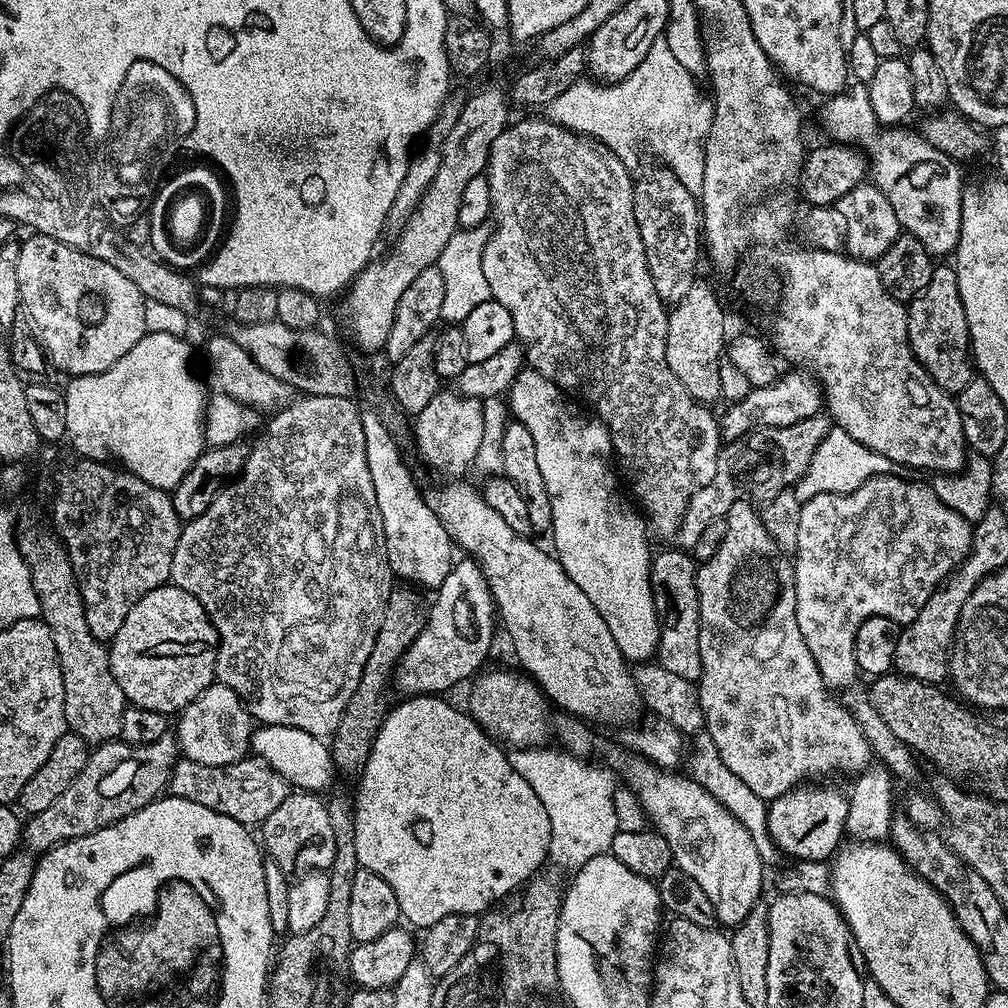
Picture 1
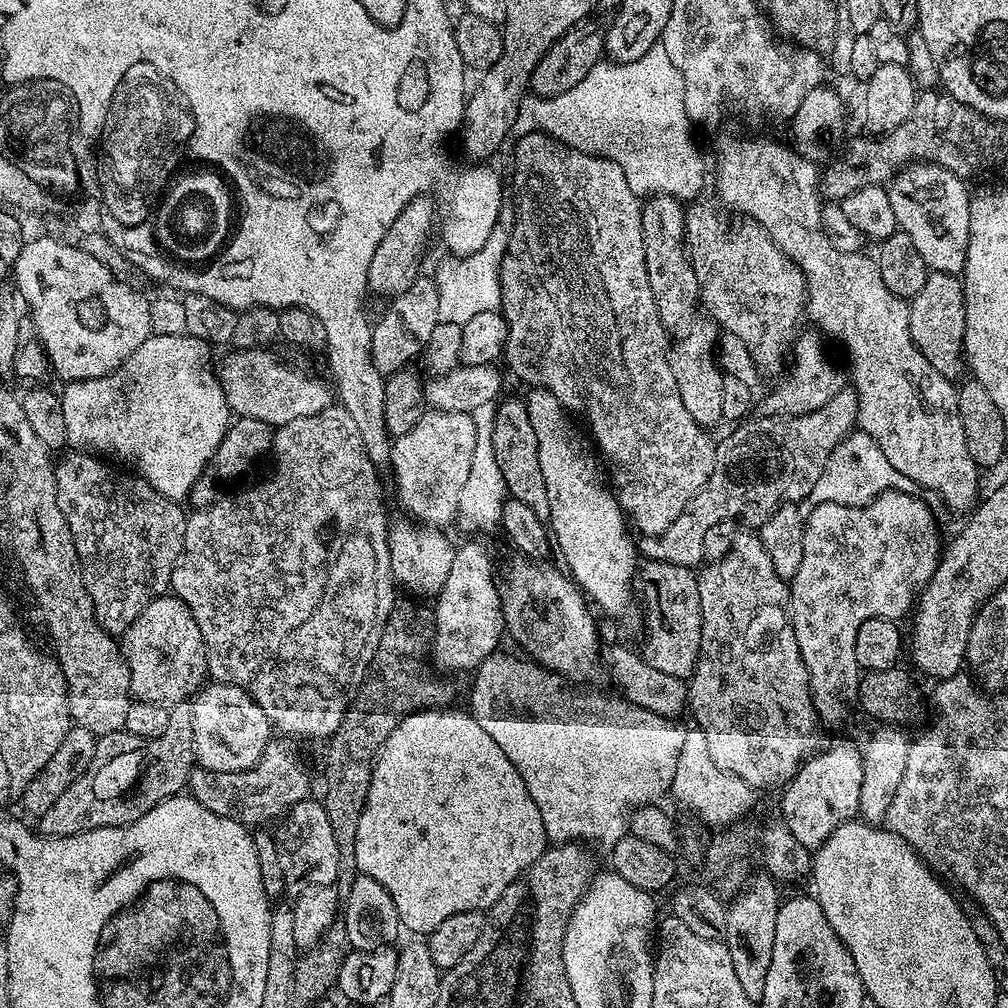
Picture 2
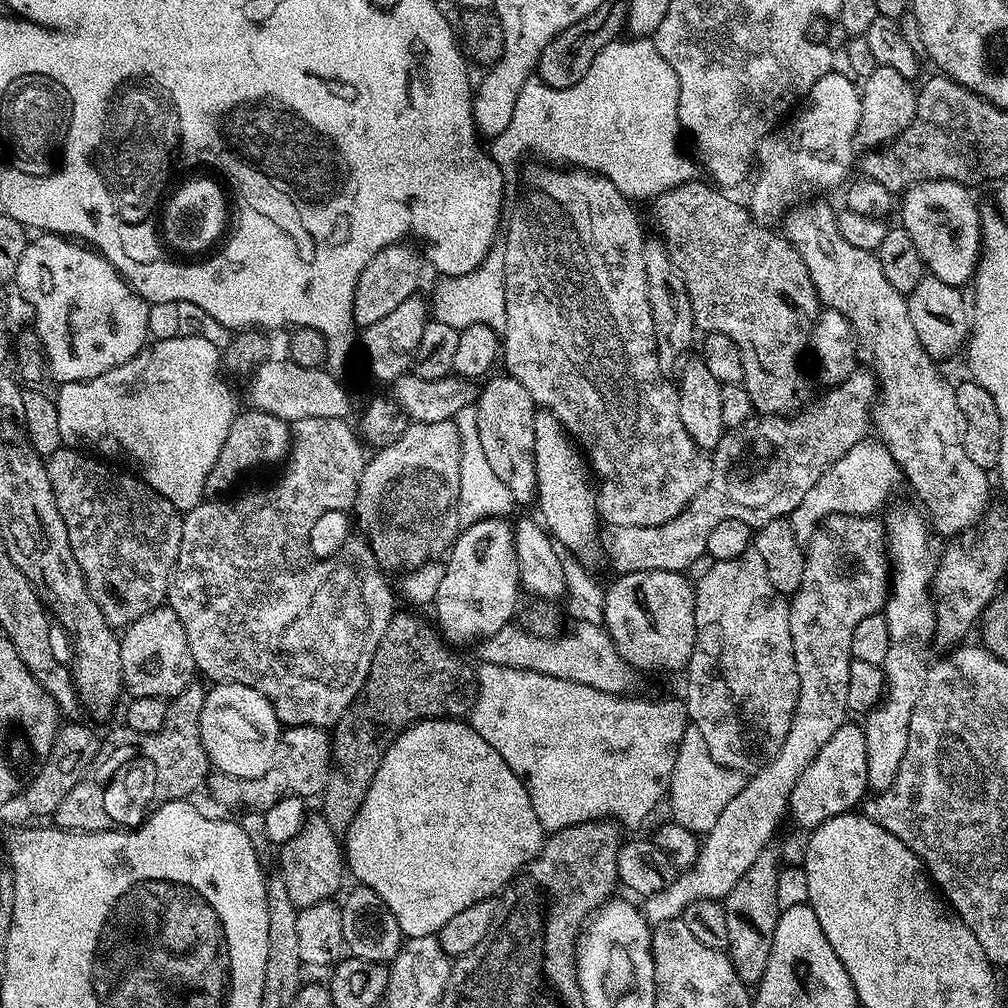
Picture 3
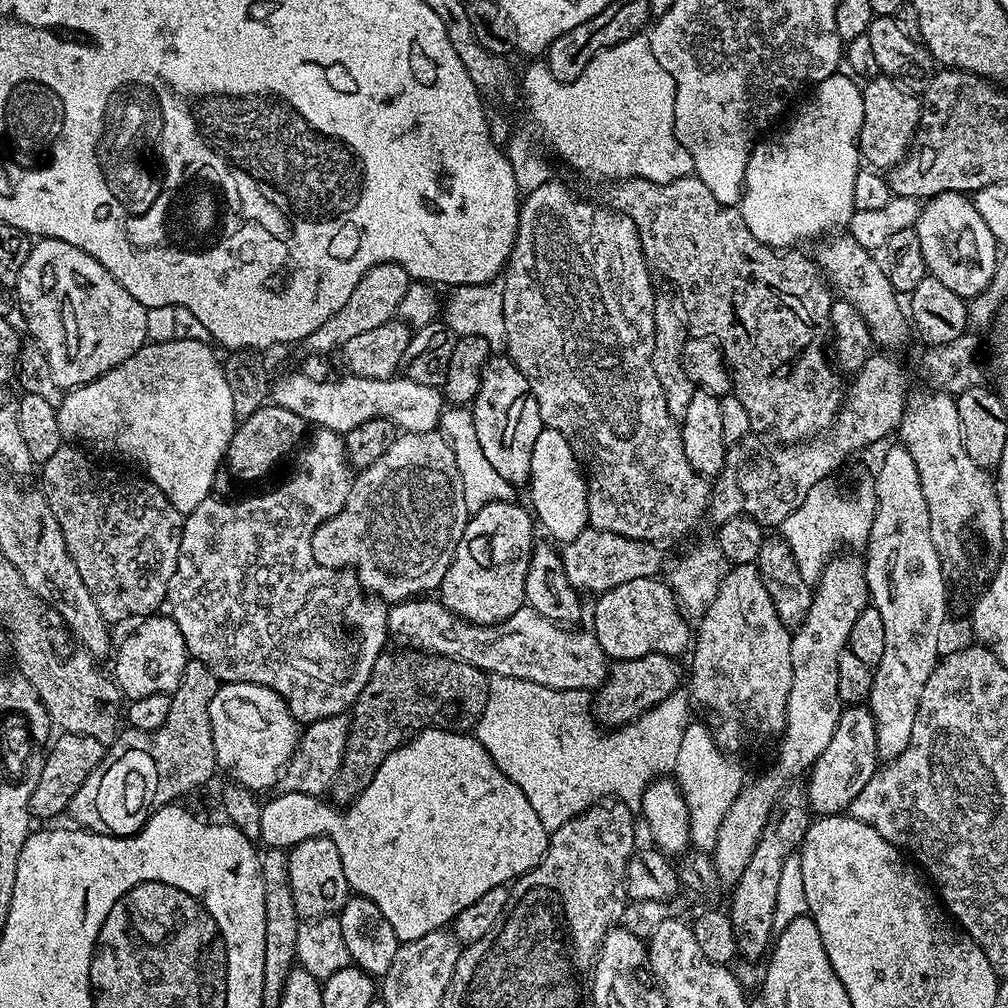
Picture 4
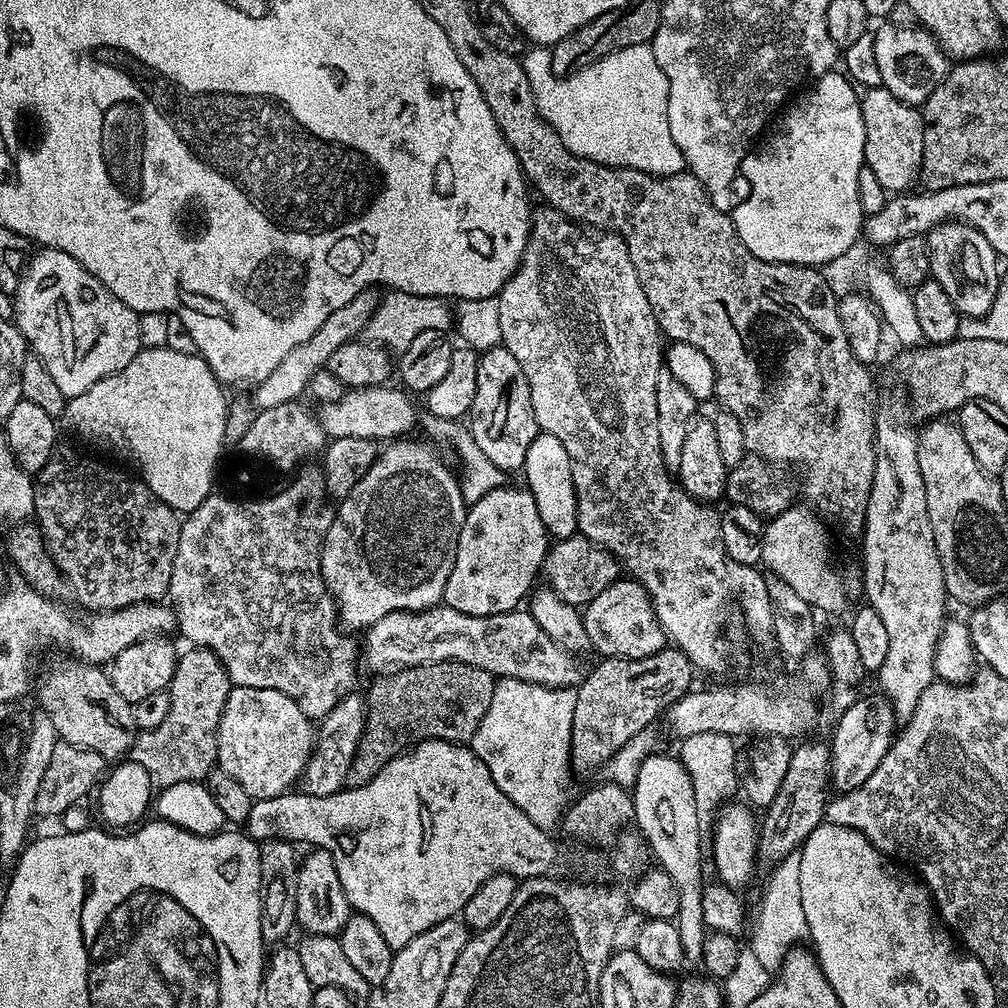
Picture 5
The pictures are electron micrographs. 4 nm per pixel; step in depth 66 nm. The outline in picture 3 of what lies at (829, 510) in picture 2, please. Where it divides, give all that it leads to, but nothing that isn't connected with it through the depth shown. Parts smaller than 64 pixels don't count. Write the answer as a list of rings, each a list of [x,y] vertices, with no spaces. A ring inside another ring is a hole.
[[[875,515],[828,516],[807,541],[802,586],[788,605],[790,642],[794,646],[800,683],[790,734],[775,756],[745,779],[744,788],[738,790],[738,794],[726,802],[726,810],[718,814],[718,822],[703,833],[700,853],[692,868],[681,871],[666,890],[643,897],[642,911],[648,925],[681,919],[692,900],[723,901],[724,896],[738,886],[738,878],[750,870],[754,858],[773,843],[772,835],[788,812],[788,799],[802,770],[806,770],[818,750],[834,738],[834,730],[849,719],[846,698],[853,661],[850,638],[854,638],[854,626],[858,626],[862,618],[883,613],[890,591],[886,524],[876,519],[880,518]]]

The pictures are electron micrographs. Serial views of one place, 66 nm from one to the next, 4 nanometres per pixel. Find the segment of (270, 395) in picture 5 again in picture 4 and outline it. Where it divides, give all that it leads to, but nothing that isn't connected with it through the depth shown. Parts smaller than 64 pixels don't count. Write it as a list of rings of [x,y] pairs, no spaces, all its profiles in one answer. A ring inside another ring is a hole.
[[[379,264],[366,270],[366,274],[362,274],[362,278],[358,282],[358,286],[354,286],[354,294],[350,294],[350,298],[346,298],[342,310],[335,312],[325,324],[318,326],[318,330],[314,330],[303,340],[304,352],[308,354],[335,353],[343,344],[350,342],[350,338],[374,330],[387,320],[393,319],[399,313],[402,298],[406,298],[409,283],[409,274],[400,264]]]

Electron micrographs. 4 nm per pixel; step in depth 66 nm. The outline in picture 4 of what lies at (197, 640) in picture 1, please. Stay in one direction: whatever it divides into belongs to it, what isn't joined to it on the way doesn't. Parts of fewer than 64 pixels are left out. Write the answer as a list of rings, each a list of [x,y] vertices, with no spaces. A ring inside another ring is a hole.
[[[153,614],[143,617],[136,629],[115,649],[116,687],[128,700],[146,698],[146,694],[171,694],[182,682],[188,661],[188,647],[171,615]]]

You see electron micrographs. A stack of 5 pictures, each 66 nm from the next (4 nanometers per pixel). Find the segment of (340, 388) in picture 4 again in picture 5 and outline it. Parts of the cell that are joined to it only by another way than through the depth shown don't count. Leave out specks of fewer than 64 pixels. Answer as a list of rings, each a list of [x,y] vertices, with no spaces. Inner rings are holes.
[[[381,386],[378,388],[354,388],[345,391],[335,404],[321,403],[318,408],[320,424],[324,427],[325,437],[366,438],[370,441],[392,442],[405,437],[412,427],[417,427],[418,413],[412,405],[413,397],[399,387]]]

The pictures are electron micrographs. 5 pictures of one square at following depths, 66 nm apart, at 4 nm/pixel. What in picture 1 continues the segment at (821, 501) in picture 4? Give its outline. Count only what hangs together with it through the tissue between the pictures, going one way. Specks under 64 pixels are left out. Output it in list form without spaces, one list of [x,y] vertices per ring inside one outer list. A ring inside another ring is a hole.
[[[832,426],[818,442],[818,450],[814,450],[814,458],[810,458],[810,466],[806,466],[806,474],[794,486],[796,497],[802,502],[814,498],[818,494],[846,494],[858,490],[872,476],[887,476],[893,471],[890,458],[862,446],[846,430]]]

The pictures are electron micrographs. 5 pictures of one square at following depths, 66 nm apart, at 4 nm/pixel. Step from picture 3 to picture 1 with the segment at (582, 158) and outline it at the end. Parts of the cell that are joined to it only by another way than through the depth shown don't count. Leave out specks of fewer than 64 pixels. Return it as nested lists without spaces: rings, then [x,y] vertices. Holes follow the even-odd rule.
[[[663,35],[659,36],[659,38],[656,39],[656,41],[654,42],[654,46],[650,46],[650,54],[646,54],[646,58],[642,58],[642,62],[638,66],[638,70],[634,70],[629,76],[627,76],[626,78],[622,78],[617,84],[604,84],[603,86],[596,86],[600,88],[588,88],[585,90],[585,92],[584,92],[585,85],[583,83],[578,83],[575,84],[574,86],[570,86],[570,90],[566,90],[562,94],[558,94],[558,98],[554,98],[554,102],[550,102],[548,104],[548,107],[546,109],[546,116],[547,119],[552,120],[558,126],[568,128],[572,132],[578,132],[578,133],[585,132],[587,133],[587,135],[591,136],[593,140],[601,140],[601,142],[604,143],[609,148],[609,150],[612,151],[612,153],[615,154],[615,156],[618,157],[619,160],[621,160],[622,163],[625,164],[625,166],[627,166],[629,170],[635,169],[635,164],[638,163],[640,160],[640,152],[644,152],[647,150],[647,148],[649,148],[649,150],[652,151],[653,154],[656,155],[658,159],[660,159],[657,161],[663,162],[666,165],[666,167],[668,167],[671,170],[671,172],[675,176],[677,176],[677,178],[682,182],[682,186],[686,186],[686,190],[690,190],[694,194],[700,194],[702,193],[702,174],[704,173],[704,140],[706,139],[706,137],[708,137],[708,131],[710,130],[710,122],[712,121],[713,101],[709,99],[709,97],[705,95],[705,93],[704,93],[705,97],[703,96],[702,93],[700,93],[700,88],[698,85],[696,85],[696,80],[697,77],[694,75],[694,73],[692,73],[690,70],[686,70],[686,66],[682,66],[682,62],[678,62],[678,58],[674,54],[674,50],[670,50],[667,35]]]

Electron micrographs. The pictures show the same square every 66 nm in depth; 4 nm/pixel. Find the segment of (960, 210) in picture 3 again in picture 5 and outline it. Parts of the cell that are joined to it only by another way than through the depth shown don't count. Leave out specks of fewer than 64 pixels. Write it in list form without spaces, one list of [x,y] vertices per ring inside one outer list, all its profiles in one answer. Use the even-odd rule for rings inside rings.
[[[948,220],[945,224],[934,226],[926,233],[928,238],[928,249],[930,250],[930,266],[932,267],[931,279],[946,290],[950,302],[959,310],[964,318],[983,318],[992,311],[992,303],[996,292],[1000,288],[1002,273],[996,269],[998,257],[996,251],[986,242],[986,238],[974,226],[965,224],[962,220]]]

